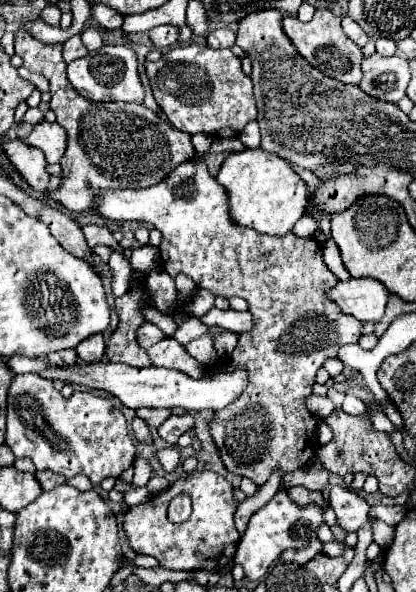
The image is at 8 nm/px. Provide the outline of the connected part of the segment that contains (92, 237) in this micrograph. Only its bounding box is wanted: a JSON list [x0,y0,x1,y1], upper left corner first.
[82,223,122,251]

